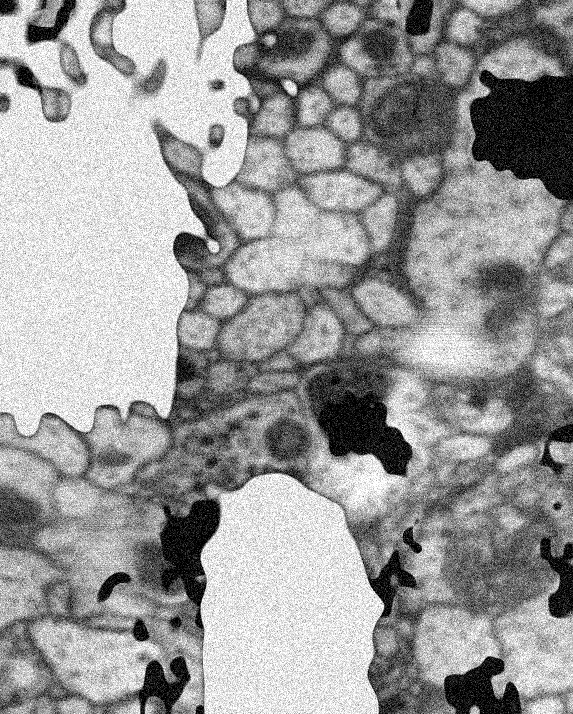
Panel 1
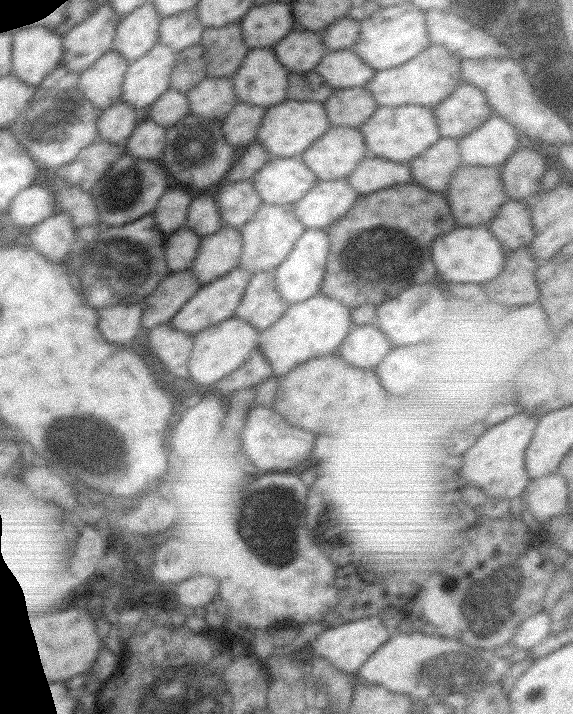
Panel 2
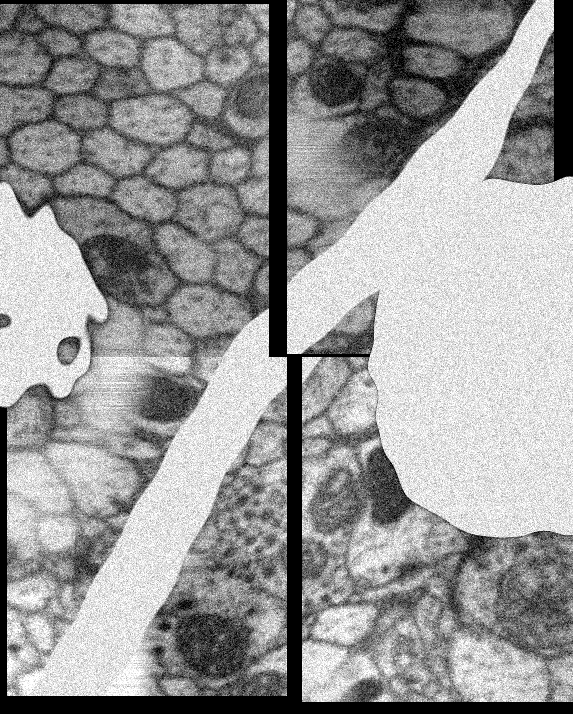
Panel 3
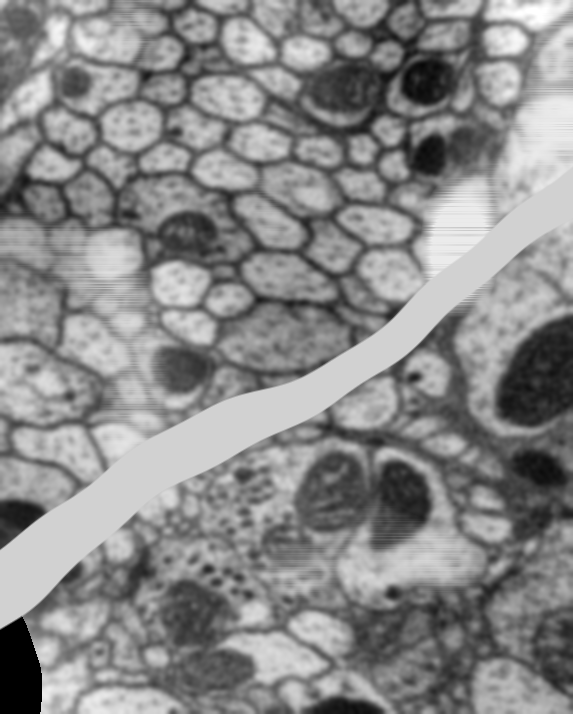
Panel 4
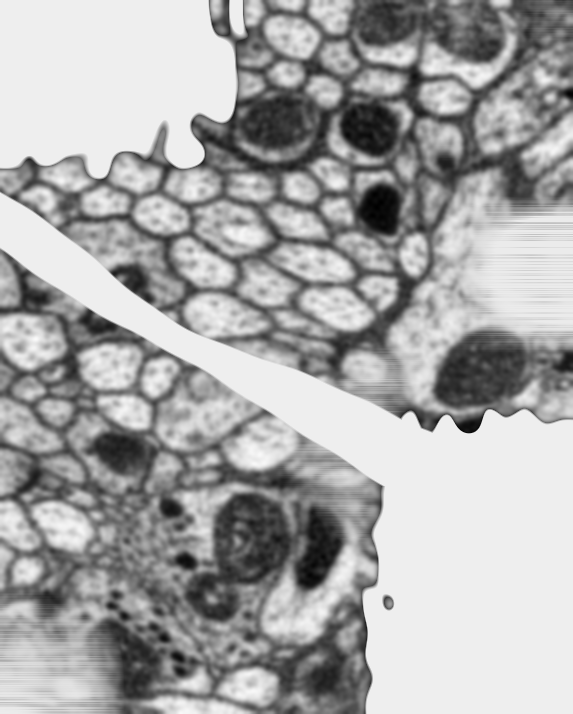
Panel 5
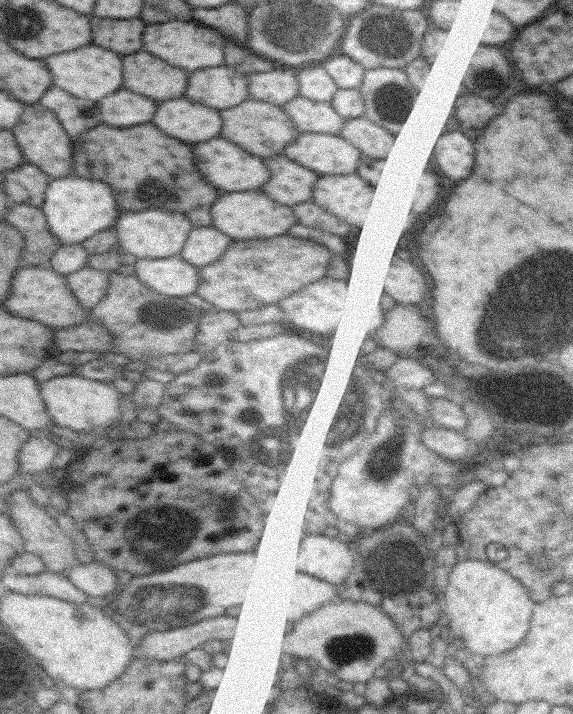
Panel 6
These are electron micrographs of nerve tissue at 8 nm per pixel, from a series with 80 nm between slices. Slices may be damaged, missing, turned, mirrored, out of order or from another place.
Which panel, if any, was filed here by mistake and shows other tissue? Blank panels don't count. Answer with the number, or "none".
none

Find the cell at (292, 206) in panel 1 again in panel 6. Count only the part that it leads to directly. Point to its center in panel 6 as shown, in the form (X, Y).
(292, 185)

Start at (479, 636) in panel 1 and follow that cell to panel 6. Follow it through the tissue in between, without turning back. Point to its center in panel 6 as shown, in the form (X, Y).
(490, 613)

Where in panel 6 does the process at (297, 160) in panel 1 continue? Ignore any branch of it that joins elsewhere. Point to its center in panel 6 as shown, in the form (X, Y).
(311, 116)

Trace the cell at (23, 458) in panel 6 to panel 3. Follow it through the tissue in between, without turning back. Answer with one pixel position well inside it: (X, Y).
(58, 534)

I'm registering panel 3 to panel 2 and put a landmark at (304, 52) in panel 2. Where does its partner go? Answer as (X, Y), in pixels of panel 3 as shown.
(113, 51)

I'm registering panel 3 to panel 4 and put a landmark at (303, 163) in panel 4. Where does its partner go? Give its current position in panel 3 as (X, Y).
(209, 182)

